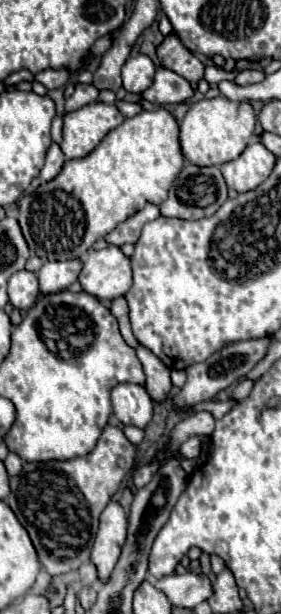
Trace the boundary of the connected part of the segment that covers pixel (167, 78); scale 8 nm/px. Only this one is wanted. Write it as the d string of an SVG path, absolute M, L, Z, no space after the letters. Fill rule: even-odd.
M158 68L154 84L146 92L142 92L142 98L152 104L182 104L192 96L192 84L176 72L170 72L168 68Z

